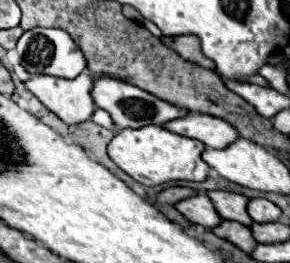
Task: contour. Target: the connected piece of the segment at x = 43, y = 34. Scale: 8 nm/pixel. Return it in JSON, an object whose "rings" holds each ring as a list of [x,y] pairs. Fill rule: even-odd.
{"rings":[[[35,26],[33,30],[23,32],[23,36],[17,42],[17,52],[29,74],[39,72],[39,74],[51,74],[59,78],[75,78],[87,68],[83,52],[75,46],[73,38],[65,30],[59,30],[59,28]]]}

